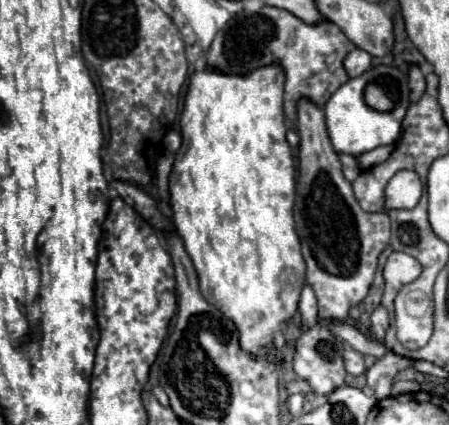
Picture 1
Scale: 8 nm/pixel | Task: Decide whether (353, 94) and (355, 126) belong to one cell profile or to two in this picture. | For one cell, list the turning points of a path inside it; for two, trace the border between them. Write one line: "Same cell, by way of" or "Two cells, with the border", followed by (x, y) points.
Same cell, by way of (357, 110)

